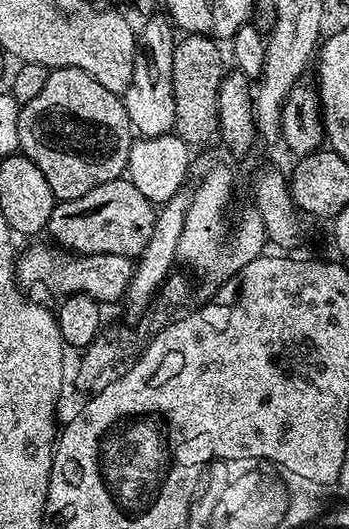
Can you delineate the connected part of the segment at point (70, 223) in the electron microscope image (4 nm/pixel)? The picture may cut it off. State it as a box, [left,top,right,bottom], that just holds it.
[47,176,157,259]

